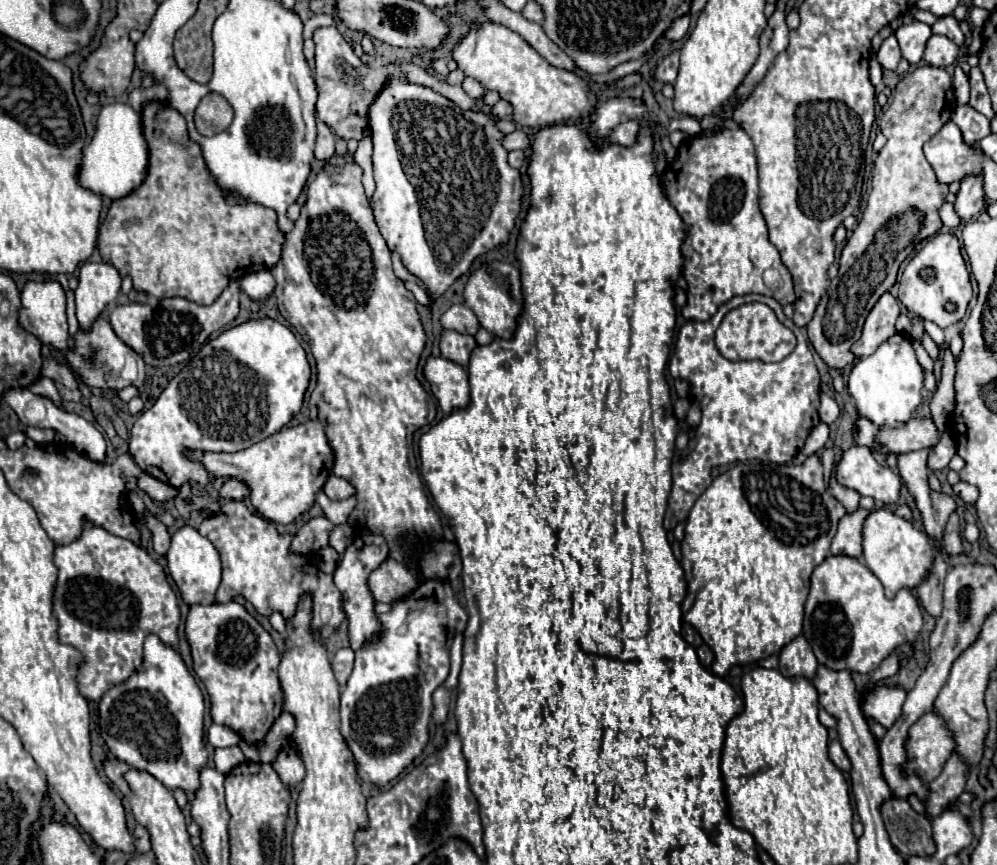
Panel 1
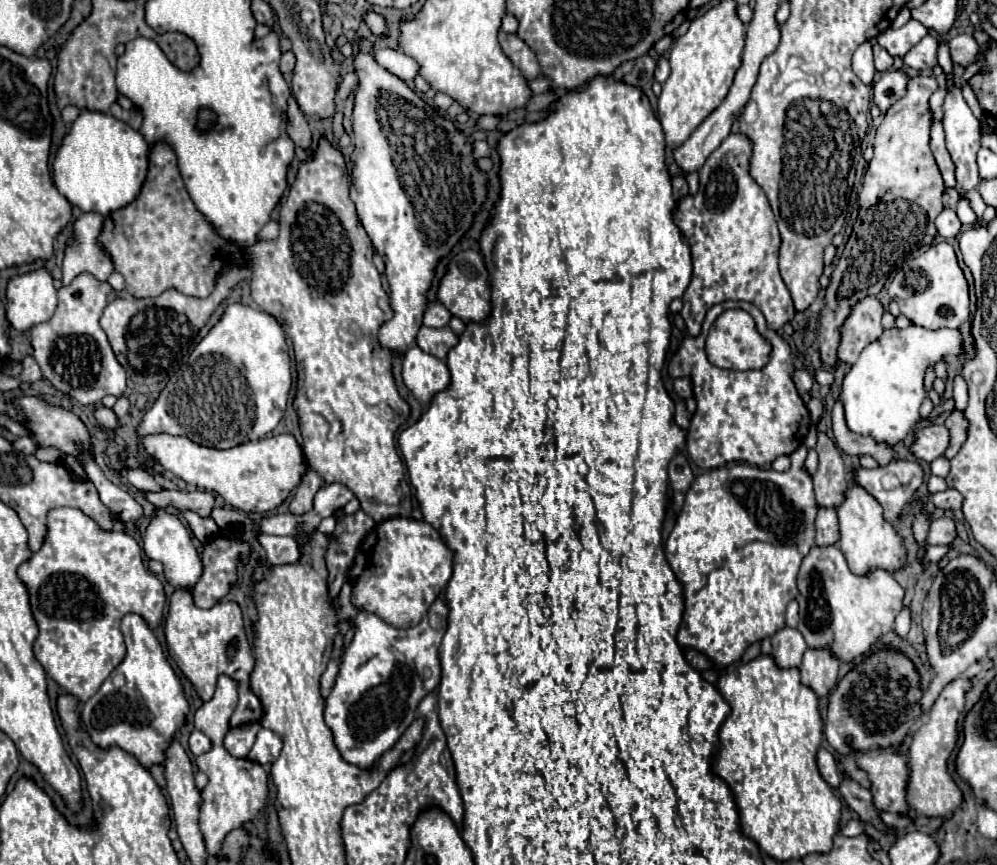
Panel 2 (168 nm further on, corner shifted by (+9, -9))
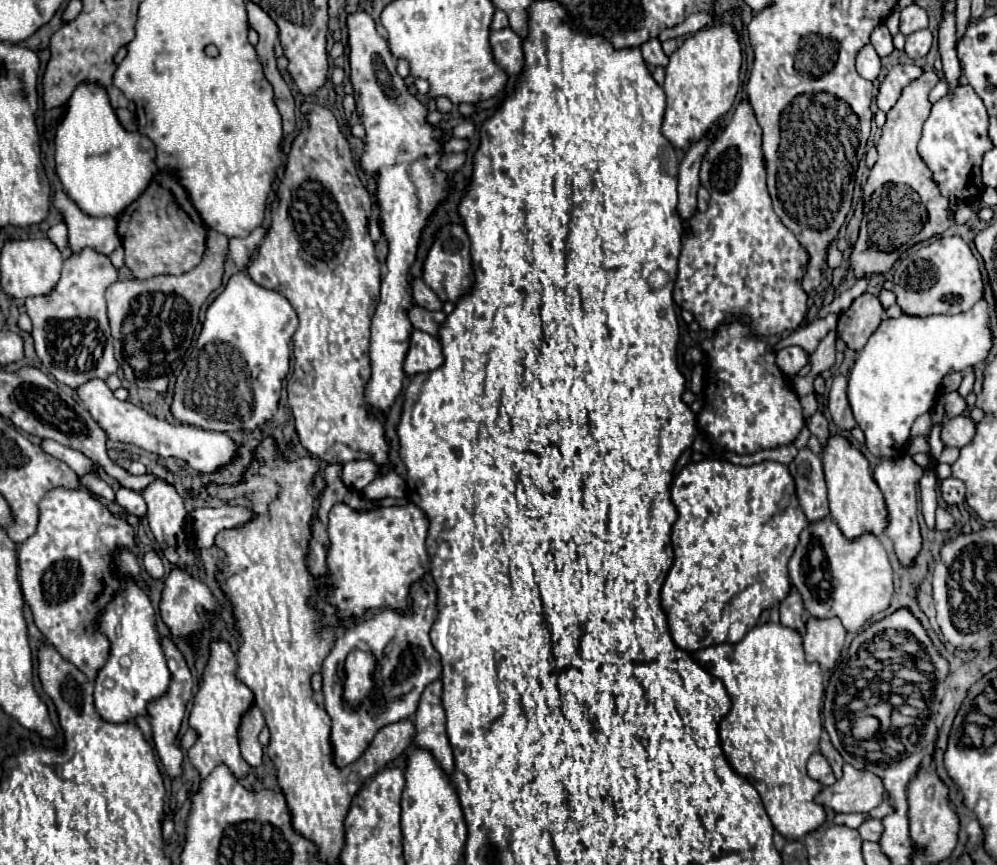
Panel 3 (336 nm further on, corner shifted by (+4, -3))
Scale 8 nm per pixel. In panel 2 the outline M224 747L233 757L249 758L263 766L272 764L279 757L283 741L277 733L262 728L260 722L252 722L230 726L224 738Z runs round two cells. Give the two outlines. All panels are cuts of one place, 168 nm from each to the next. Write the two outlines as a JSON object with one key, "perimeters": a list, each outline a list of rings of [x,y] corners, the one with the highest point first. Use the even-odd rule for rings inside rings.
{"perimeters":[[[[260,722],[245,723],[235,727],[230,726],[224,738],[225,749],[233,757],[248,758],[260,728],[262,728]]],[[[260,728],[248,758],[261,766],[269,765],[275,761],[276,757],[279,757],[282,748],[283,741],[277,733],[267,728]]]]}

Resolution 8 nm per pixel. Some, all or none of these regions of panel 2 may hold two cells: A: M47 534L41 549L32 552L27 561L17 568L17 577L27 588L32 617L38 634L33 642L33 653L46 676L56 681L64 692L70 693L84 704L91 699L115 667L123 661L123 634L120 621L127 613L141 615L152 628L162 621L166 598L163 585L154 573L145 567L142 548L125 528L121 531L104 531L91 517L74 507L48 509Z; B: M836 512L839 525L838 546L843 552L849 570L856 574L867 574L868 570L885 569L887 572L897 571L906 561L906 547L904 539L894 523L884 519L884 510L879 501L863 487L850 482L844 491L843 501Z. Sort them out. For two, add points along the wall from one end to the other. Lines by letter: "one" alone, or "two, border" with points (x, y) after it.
A: one
B: one

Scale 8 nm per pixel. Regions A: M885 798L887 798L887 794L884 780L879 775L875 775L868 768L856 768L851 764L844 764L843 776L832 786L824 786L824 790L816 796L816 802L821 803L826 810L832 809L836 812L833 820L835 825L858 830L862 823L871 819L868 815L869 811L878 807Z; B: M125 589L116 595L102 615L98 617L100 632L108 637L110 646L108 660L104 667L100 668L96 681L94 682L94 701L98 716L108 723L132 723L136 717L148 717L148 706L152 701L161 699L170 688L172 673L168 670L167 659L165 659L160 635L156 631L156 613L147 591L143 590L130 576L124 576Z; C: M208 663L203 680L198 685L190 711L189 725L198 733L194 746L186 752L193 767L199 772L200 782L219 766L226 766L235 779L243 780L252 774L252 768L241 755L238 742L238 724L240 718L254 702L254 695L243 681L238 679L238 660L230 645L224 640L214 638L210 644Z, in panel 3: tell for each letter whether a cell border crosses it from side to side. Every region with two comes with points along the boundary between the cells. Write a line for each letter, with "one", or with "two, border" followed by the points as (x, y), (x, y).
A: two, border (868, 813), (843, 812), (836, 814)
B: one
C: one

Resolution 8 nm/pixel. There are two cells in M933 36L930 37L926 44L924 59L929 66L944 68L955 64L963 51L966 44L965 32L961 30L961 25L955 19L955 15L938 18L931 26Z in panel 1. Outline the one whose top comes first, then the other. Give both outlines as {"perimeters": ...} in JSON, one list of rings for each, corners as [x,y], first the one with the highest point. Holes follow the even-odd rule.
{"perimeters":[[[[955,15],[938,18],[931,26],[933,35],[942,35],[953,40],[956,44],[964,46],[966,44],[965,32],[961,30],[961,25],[955,19]]],[[[933,35],[926,44],[924,59],[929,66],[944,68],[955,64],[963,51],[963,46],[946,36]]]]}

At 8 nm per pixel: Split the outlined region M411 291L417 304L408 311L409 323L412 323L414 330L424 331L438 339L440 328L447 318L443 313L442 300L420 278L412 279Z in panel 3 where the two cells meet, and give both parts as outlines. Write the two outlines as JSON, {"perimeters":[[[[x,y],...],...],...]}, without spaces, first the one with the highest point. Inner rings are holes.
{"perimeters":[[[[412,279],[411,291],[414,302],[420,307],[430,312],[443,311],[442,300],[425,284],[423,279]]],[[[416,304],[411,311],[408,311],[408,318],[414,330],[424,331],[438,339],[440,328],[444,325],[447,315],[443,311],[427,311]]]]}

